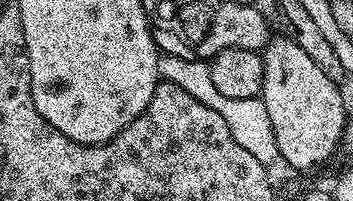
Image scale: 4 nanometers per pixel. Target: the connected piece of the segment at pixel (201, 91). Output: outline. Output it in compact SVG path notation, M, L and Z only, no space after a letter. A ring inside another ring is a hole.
M159 55L158 75L163 81L182 85L184 90L188 90L188 94L192 94L192 98L196 98L200 102L204 102L204 106L216 110L216 114L220 114L220 118L224 118L224 122L228 122L228 130L232 130L232 138L236 138L236 142L240 142L240 146L244 146L244 150L248 150L248 154L260 158L262 164L273 165L273 160L279 159L276 134L272 130L272 118L268 118L268 110L262 99L224 98L224 94L220 94L220 90L216 90L216 86L212 86L209 67L201 64L201 62L203 63L201 59L198 60L185 60L182 56Z

